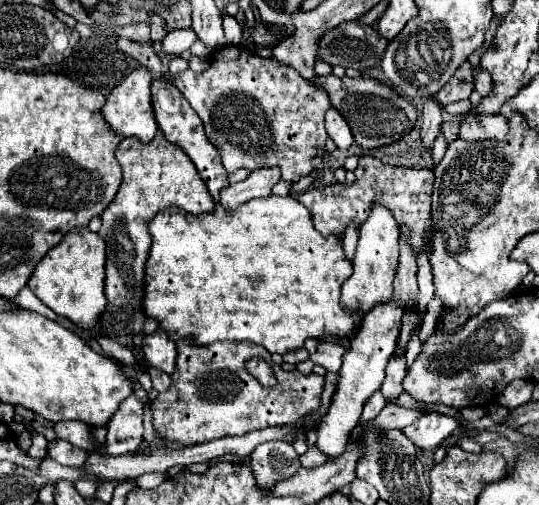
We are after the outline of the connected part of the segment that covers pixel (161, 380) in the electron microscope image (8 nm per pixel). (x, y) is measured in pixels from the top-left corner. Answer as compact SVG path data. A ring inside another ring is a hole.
M150 367L148 373L152 377L152 385L154 385L156 391L166 391L168 389L168 385L170 385L170 375L168 373L162 373L162 371L154 369L154 367Z

